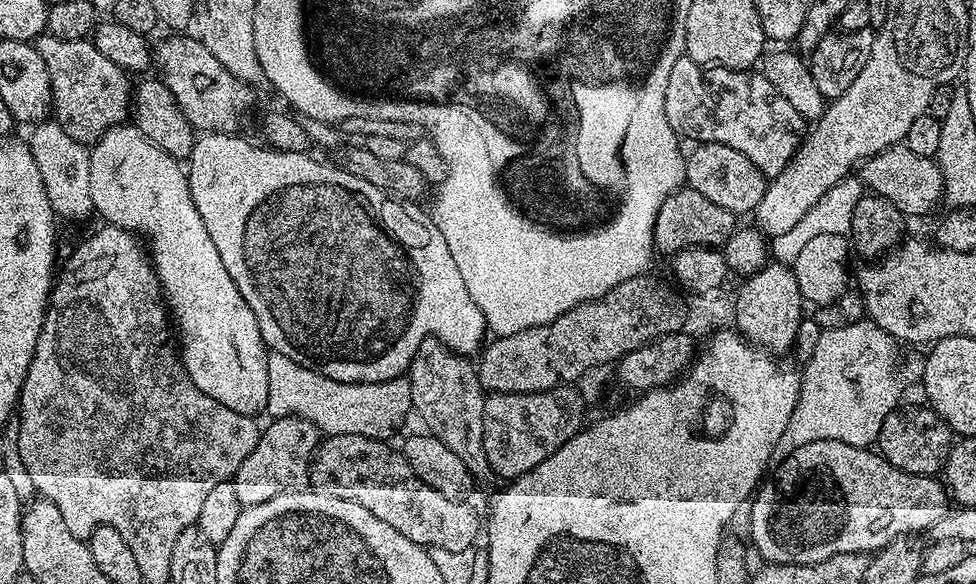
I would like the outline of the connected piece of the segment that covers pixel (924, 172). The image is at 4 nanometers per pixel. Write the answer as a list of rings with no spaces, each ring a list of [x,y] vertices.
[[[898,143],[874,154],[858,168],[858,179],[869,193],[885,196],[898,206],[905,217],[924,216],[932,212],[944,198],[944,179],[940,166],[930,156],[919,156],[907,148],[904,143]]]

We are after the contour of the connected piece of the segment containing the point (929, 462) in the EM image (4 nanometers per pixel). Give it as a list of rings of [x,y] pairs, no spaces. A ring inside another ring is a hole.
[[[907,404],[896,407],[886,422],[882,422],[878,451],[890,466],[898,470],[919,476],[936,476],[952,453],[954,433],[931,406]]]

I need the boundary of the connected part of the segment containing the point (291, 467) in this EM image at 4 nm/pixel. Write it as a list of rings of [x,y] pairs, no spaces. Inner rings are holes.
[[[298,416],[278,417],[270,424],[269,428],[261,431],[254,450],[246,454],[246,462],[238,466],[231,479],[238,493],[238,502],[244,508],[270,502],[270,498],[278,498],[278,494],[307,489],[310,484],[308,475],[312,469],[312,458],[320,447],[321,430],[314,422]]]

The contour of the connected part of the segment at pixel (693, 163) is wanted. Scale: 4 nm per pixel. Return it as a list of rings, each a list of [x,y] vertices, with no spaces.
[[[696,144],[693,149],[692,153],[687,153],[684,161],[687,187],[698,190],[702,198],[710,198],[710,202],[714,202],[714,206],[722,206],[722,210],[737,214],[755,213],[766,187],[766,177],[760,173],[758,166],[754,166],[754,162],[746,158],[746,154],[738,154],[738,150],[731,146]]]

